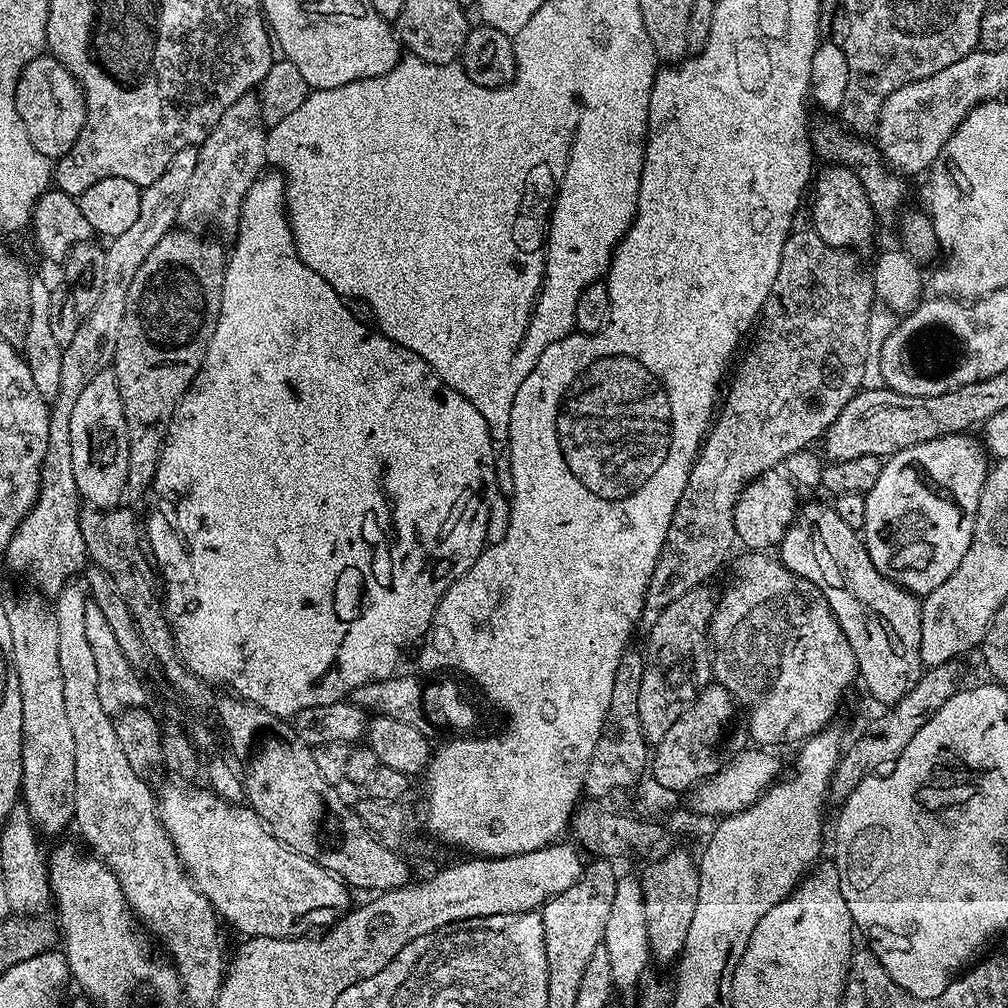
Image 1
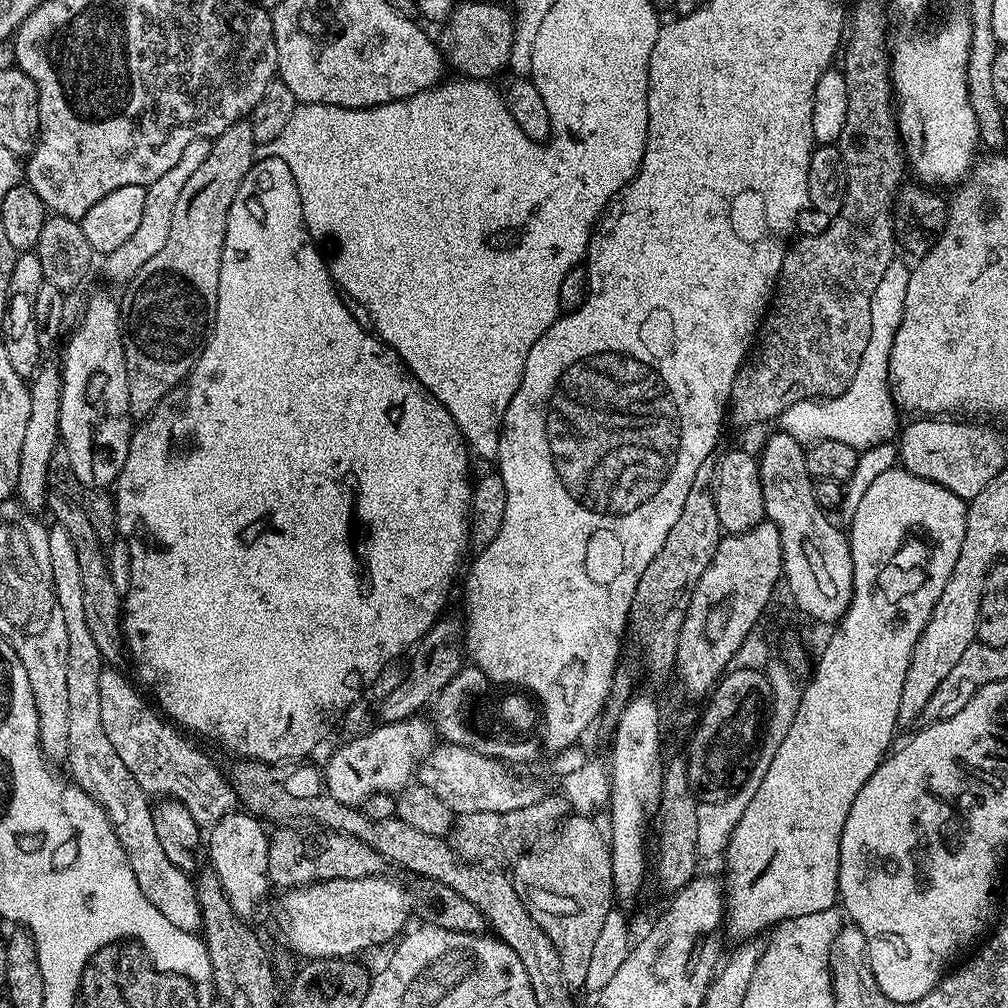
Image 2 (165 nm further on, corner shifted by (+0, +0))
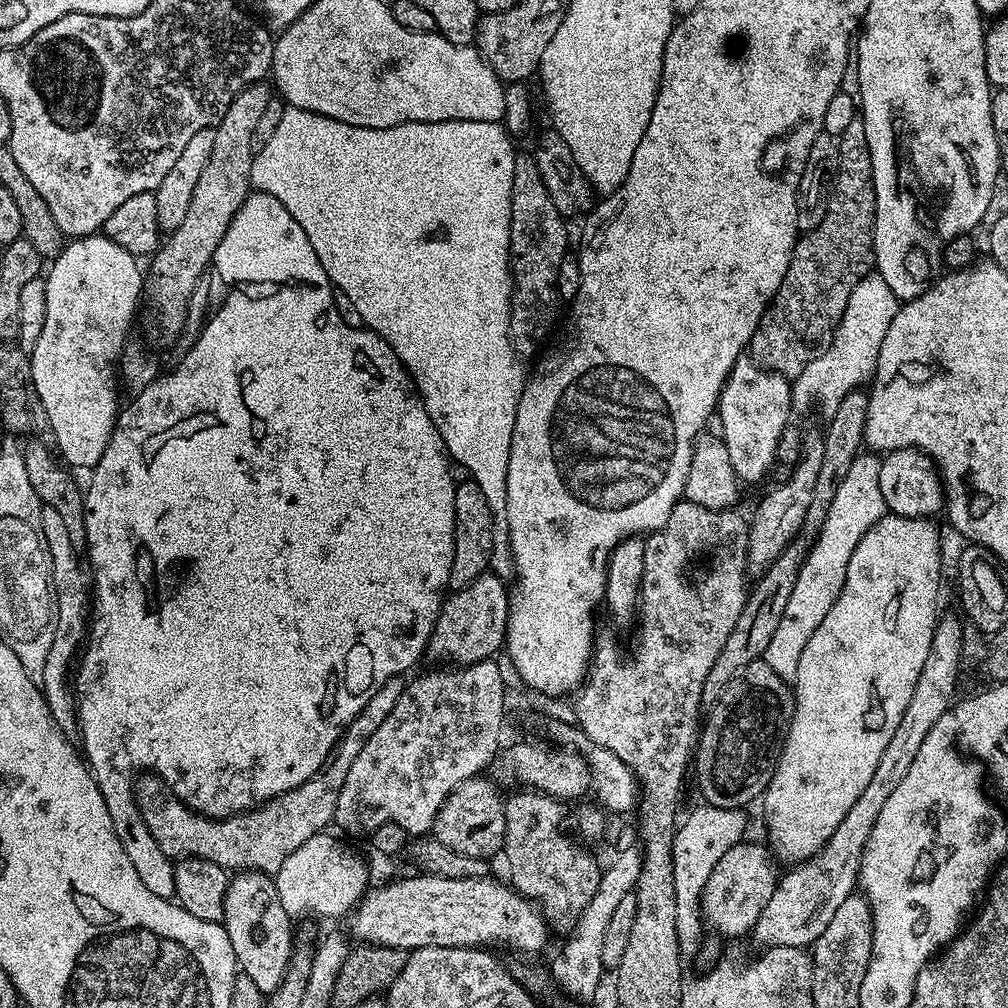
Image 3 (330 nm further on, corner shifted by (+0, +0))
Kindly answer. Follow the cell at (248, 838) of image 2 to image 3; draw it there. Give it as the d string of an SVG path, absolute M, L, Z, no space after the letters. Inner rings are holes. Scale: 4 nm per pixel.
M237 871L228 881L222 923L230 938L230 946L234 946L237 969L244 972L246 978L250 978L250 982L254 982L254 986L258 986L260 992L270 994L274 990L278 990L278 986L286 974L286 966L292 957L294 920L288 916L285 907L279 901L278 890L275 889L273 877L266 872Z

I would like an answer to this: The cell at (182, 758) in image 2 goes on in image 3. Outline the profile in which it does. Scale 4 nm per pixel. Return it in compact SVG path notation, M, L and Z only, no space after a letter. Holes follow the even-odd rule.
M400 676L390 678L362 706L362 710L350 722L350 726L335 749L334 755L329 759L326 767L317 772L312 779L306 781L281 796L274 797L259 808L253 808L238 816L227 818L209 818L187 808L181 800L176 799L168 791L159 776L144 774L135 781L136 804L140 807L142 818L154 834L154 842L158 842L158 850L173 862L185 858L214 862L218 866L229 870L251 870L274 874L285 862L290 854L302 846L312 835L323 833L336 819L338 794L342 794L342 782L346 782L346 774L358 758L362 746L370 742L370 734L390 718L390 710L398 706L398 698L402 698L406 687Z

